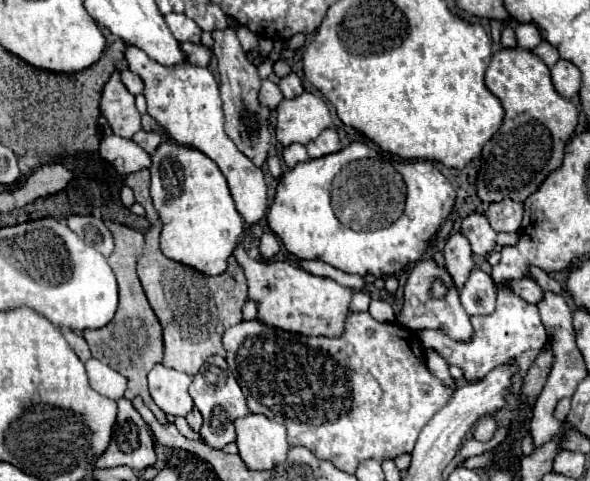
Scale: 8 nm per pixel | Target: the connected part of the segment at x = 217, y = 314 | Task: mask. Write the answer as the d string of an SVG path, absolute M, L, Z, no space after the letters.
M142 169L142 171L130 173L126 177L126 185L134 189L136 201L146 209L146 217L152 223L152 227L146 231L144 251L138 257L138 277L162 325L162 335L164 335L164 361L162 363L170 369L184 371L190 377L194 377L208 357L226 355L224 345L222 345L222 335L228 327L238 325L242 321L242 307L248 299L246 277L242 273L240 263L234 257L230 257L228 269L222 275L218 275L218 281L214 281L214 297L210 297L210 289L206 289L206 281L202 281L200 271L168 259L160 251L162 221L148 193L150 171Z

